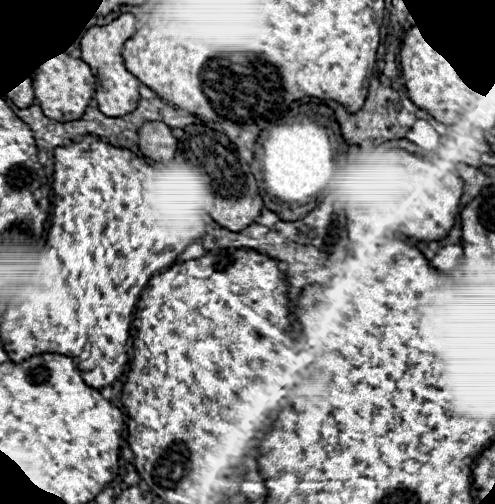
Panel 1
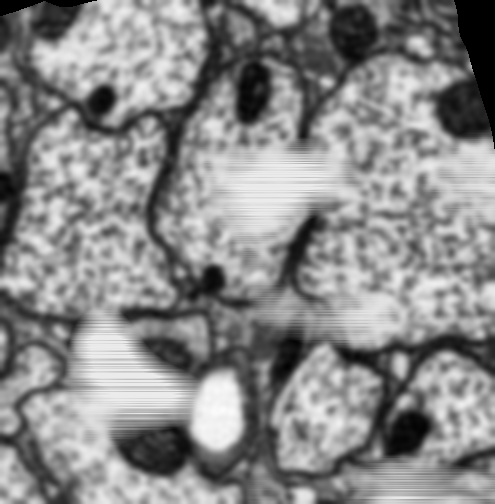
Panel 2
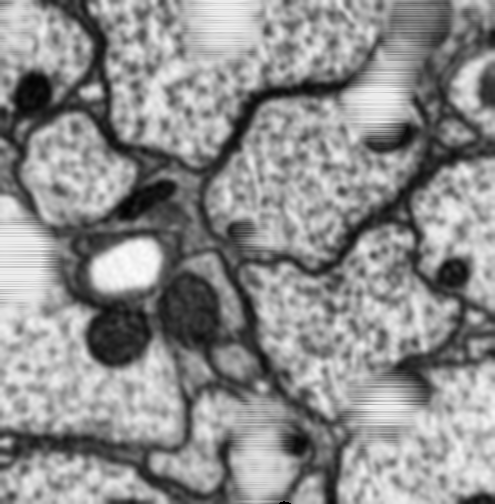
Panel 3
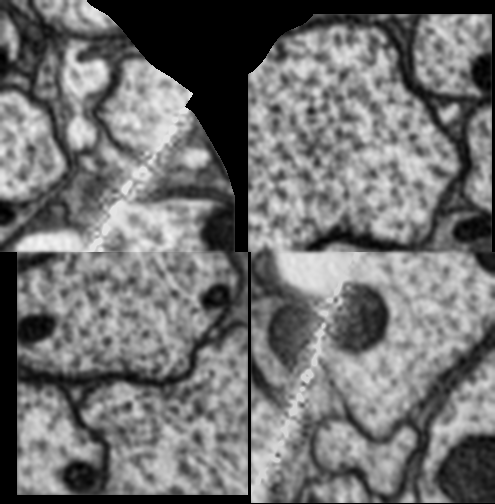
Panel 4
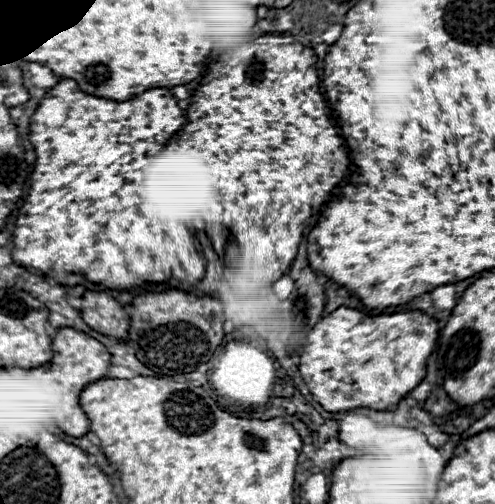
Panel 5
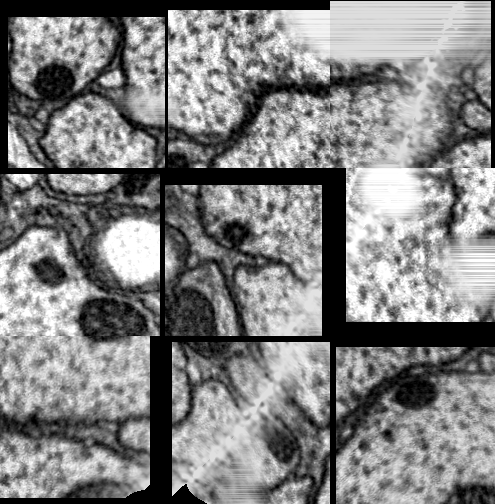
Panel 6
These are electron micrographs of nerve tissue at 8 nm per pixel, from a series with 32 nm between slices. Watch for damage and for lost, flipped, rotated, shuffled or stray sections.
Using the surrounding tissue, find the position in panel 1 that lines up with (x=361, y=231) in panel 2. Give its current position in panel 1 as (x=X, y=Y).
(x=360, y=361)

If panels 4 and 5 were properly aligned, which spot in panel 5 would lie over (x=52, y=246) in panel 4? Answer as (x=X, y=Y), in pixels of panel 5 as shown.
(x=256, y=382)

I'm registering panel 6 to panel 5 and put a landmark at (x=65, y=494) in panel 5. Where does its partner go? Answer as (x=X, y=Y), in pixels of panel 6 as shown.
(x=67, y=490)

